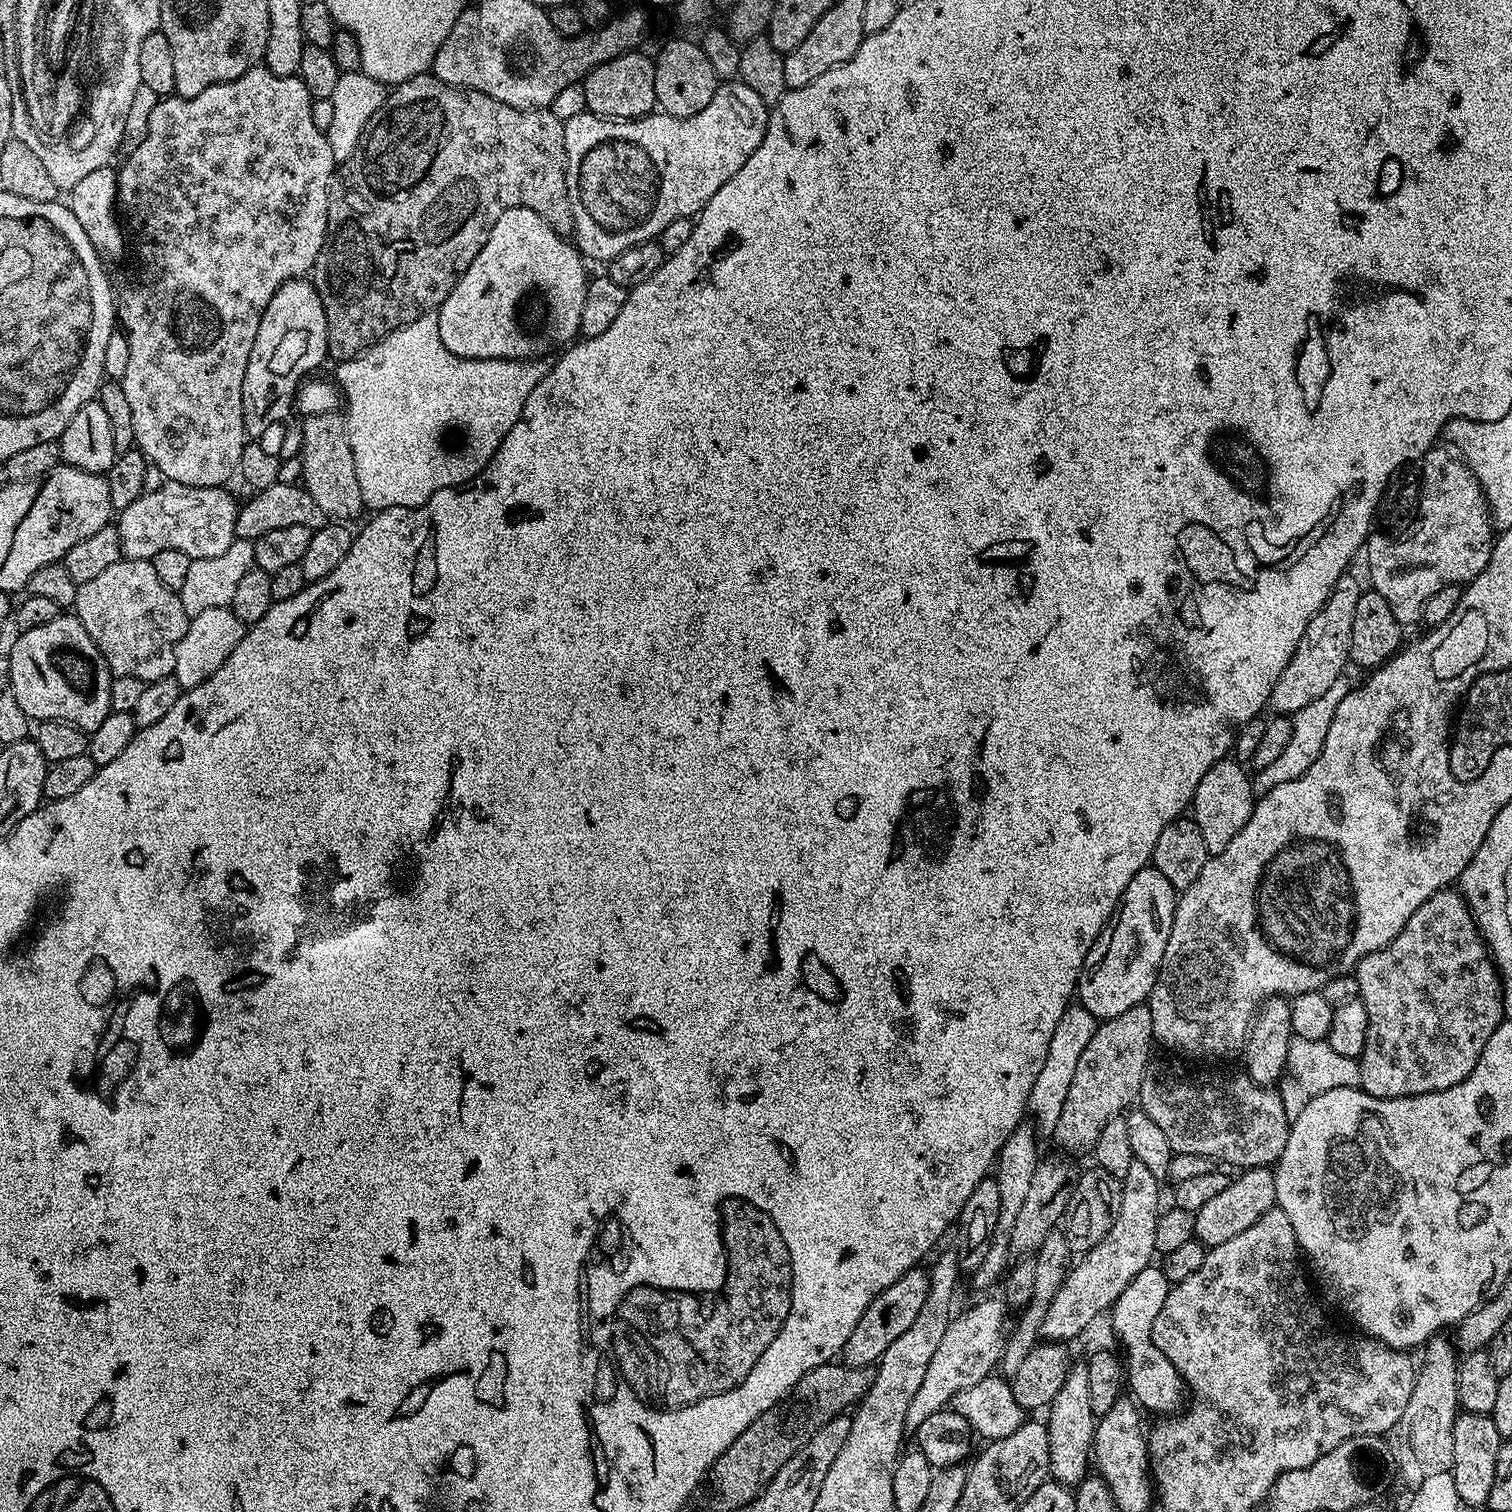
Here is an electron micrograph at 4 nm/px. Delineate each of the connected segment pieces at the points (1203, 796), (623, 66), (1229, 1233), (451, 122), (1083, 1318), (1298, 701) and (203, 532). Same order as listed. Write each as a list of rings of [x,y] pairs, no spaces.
[[[1225,758],[1210,766],[1210,770],[1202,774],[1202,782],[1198,782],[1198,790],[1192,799],[1190,812],[1198,830],[1202,830],[1202,838],[1206,842],[1209,856],[1222,854],[1222,850],[1226,850],[1226,846],[1234,842],[1234,834],[1238,834],[1250,818],[1254,803],[1253,777],[1250,772],[1248,776],[1247,771],[1249,772],[1249,769],[1241,761]]]
[[[640,50],[621,52],[605,64],[593,68],[582,83],[586,94],[586,109],[595,116],[606,116],[617,120],[634,120],[637,116],[649,115],[657,107],[654,94],[653,57],[643,56]]]
[[[1271,1167],[1246,1168],[1237,1176],[1240,1176],[1237,1180],[1236,1177],[1229,1179],[1226,1190],[1220,1191],[1195,1213],[1194,1237],[1203,1242],[1207,1249],[1222,1246],[1222,1242],[1230,1242],[1230,1238],[1242,1234],[1242,1230],[1250,1230],[1250,1226],[1254,1226],[1262,1214],[1277,1207],[1276,1174]]]
[[[431,74],[415,76],[395,85],[387,93],[381,108],[369,118],[354,154],[338,164],[332,178],[332,187],[328,190],[328,233],[310,273],[312,285],[322,298],[322,310],[326,314],[328,356],[334,358],[333,361],[336,362],[353,360],[371,344],[378,343],[381,338],[398,330],[402,325],[414,322],[419,316],[429,315],[433,310],[439,309],[450,294],[450,290],[454,290],[454,286],[470,266],[470,262],[474,262],[482,246],[486,246],[490,230],[494,230],[494,222],[498,222],[498,218],[502,218],[502,214],[511,208],[534,210],[561,238],[573,235],[572,211],[566,186],[564,121],[559,120],[548,108],[506,106],[506,102],[498,102],[498,98],[490,98],[490,94],[482,94],[473,88],[459,88],[447,84]]]
[[[1137,1159],[1130,1162],[1130,1171],[1120,1186],[1122,1190],[1120,1216],[1114,1218],[1114,1226],[1110,1226],[1106,1238],[1102,1238],[1098,1246],[1083,1253],[1069,1267],[1068,1277],[1062,1282],[1042,1322],[1040,1335],[1045,1341],[1072,1342],[1079,1332],[1086,1331],[1103,1312],[1105,1315],[1126,1290],[1126,1286],[1153,1263],[1152,1256],[1157,1255],[1154,1237],[1162,1211],[1160,1184],[1162,1184],[1161,1177],[1155,1176],[1150,1166],[1146,1166],[1146,1162]]]
[[[1345,574],[1338,578],[1334,590],[1326,598],[1326,602],[1310,618],[1310,626],[1306,626],[1306,634],[1302,634],[1302,642],[1294,650],[1286,670],[1274,682],[1274,690],[1270,701],[1271,711],[1276,714],[1294,714],[1302,710],[1302,706],[1310,706],[1314,698],[1318,698],[1340,676],[1345,675],[1350,664],[1350,630],[1354,627],[1354,606],[1358,606],[1358,598],[1362,585]]]
[[[165,482],[153,492],[145,492],[120,513],[120,551],[130,560],[151,560],[162,550],[182,550],[191,560],[218,558],[230,550],[236,535],[238,500],[223,487],[199,488]]]

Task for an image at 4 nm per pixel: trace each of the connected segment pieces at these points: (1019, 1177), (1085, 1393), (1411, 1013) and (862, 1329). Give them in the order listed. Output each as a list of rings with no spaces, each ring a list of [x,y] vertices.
[[[1028,1122],[1021,1123],[1019,1128],[1014,1129],[1010,1134],[1010,1138],[1001,1146],[996,1157],[994,1179],[998,1182],[998,1195],[1002,1201],[1002,1210],[998,1210],[998,1222],[990,1246],[990,1254],[986,1254],[986,1258],[982,1260],[982,1266],[978,1266],[975,1272],[971,1273],[970,1280],[976,1288],[988,1288],[996,1279],[999,1281],[1010,1262],[1008,1255],[1010,1230],[1014,1230],[1014,1218],[1018,1218],[1022,1202],[1030,1190],[1030,1181],[1034,1178],[1036,1165],[1042,1159],[1040,1148],[1036,1145],[1037,1129],[1031,1123],[1029,1124]]]
[[[1084,1362],[1073,1363],[1072,1369],[1066,1374],[1066,1382],[1062,1382],[1062,1390],[1054,1394],[1052,1403],[1046,1409],[1046,1423],[1050,1438],[1050,1466],[1048,1471],[1055,1483],[1075,1486],[1089,1475],[1093,1463],[1092,1443],[1096,1433],[1094,1406],[1090,1406],[1090,1385],[1088,1366]]]
[[[1456,890],[1438,891],[1429,900],[1422,902],[1422,906],[1418,906],[1414,914],[1410,914],[1410,922],[1406,922],[1404,929],[1386,947],[1366,954],[1356,963],[1354,975],[1360,991],[1359,1000],[1366,1006],[1366,1018],[1368,1019],[1366,1046],[1358,1058],[1360,1087],[1370,1095],[1383,1100],[1399,1096],[1417,1096],[1427,1092],[1441,1092],[1462,1082],[1470,1074],[1470,1070],[1474,1070],[1482,1050],[1486,1050],[1486,1042],[1490,1042],[1490,1034],[1494,1034],[1494,1030],[1498,1030],[1498,1026],[1506,1020],[1502,977],[1484,942],[1484,937],[1480,935],[1480,930],[1476,927],[1476,919],[1472,917],[1471,908],[1465,902],[1463,895]]]
[[[923,1267],[912,1268],[894,1286],[886,1286],[870,1306],[858,1318],[858,1326],[854,1326],[854,1334],[846,1338],[846,1346],[842,1353],[842,1360],[850,1368],[872,1368],[880,1359],[886,1350],[900,1337],[908,1327],[918,1318],[922,1306],[926,1303],[926,1294],[930,1291],[930,1278]]]

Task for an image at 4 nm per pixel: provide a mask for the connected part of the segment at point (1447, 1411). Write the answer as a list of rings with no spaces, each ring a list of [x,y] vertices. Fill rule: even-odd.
[[[1437,1334],[1426,1343],[1423,1352],[1422,1362],[1417,1367],[1414,1389],[1394,1430],[1397,1473],[1401,1482],[1403,1480],[1410,1490],[1415,1490],[1432,1475],[1451,1472],[1454,1462],[1453,1424],[1460,1412],[1457,1402],[1458,1354],[1453,1341],[1449,1337],[1446,1339],[1445,1335]]]

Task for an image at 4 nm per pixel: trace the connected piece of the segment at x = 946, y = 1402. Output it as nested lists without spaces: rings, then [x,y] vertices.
[[[1003,1299],[980,1300],[972,1304],[964,1313],[953,1315],[950,1326],[938,1346],[934,1358],[930,1358],[930,1367],[926,1369],[926,1378],[906,1410],[906,1429],[914,1430],[922,1425],[930,1414],[947,1409],[955,1401],[959,1392],[982,1382],[982,1378],[993,1375],[999,1365],[1000,1355],[1004,1352],[1006,1329],[1009,1327],[1009,1309]]]

